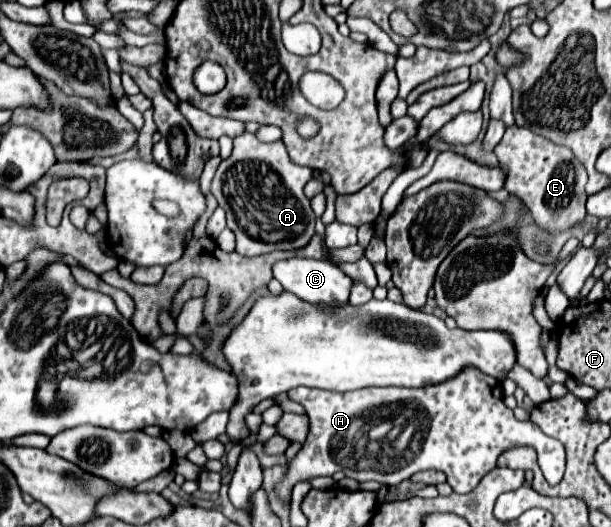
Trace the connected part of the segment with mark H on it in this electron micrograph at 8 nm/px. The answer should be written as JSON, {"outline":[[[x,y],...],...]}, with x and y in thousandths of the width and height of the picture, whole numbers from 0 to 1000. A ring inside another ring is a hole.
{"outline":[[[758,700],[751,715],[738,715],[738,723],[725,723],[718,731],[696,731],[692,738],[666,738],[666,734],[601,734],[584,738],[574,746],[545,746],[529,738],[509,738],[509,734],[483,734],[473,746],[473,757],[483,765],[493,765],[502,776],[502,791],[509,799],[506,825],[493,848],[493,856],[473,875],[470,901],[450,920],[450,935],[463,954],[476,954],[476,932],[489,913],[506,913],[529,901],[545,901],[548,894],[561,894],[565,905],[574,905],[581,913],[620,913],[627,920],[653,920],[656,913],[669,909],[676,898],[692,890],[718,890],[732,901],[732,917],[741,924],[745,935],[768,935],[781,924],[781,917],[810,890],[813,867],[843,844],[869,844],[885,863],[885,886],[895,901],[899,920],[912,920],[925,894],[925,852],[915,837],[895,829],[885,822],[885,814],[866,799],[846,799],[840,780],[823,769],[823,742],[820,723],[797,715],[794,708],[784,708],[784,700]],[[643,791],[663,791],[666,803],[673,803],[676,833],[669,837],[666,852],[656,867],[637,867],[637,863],[607,863],[601,860],[604,844],[604,814],[610,806],[627,803],[630,795]]]}

